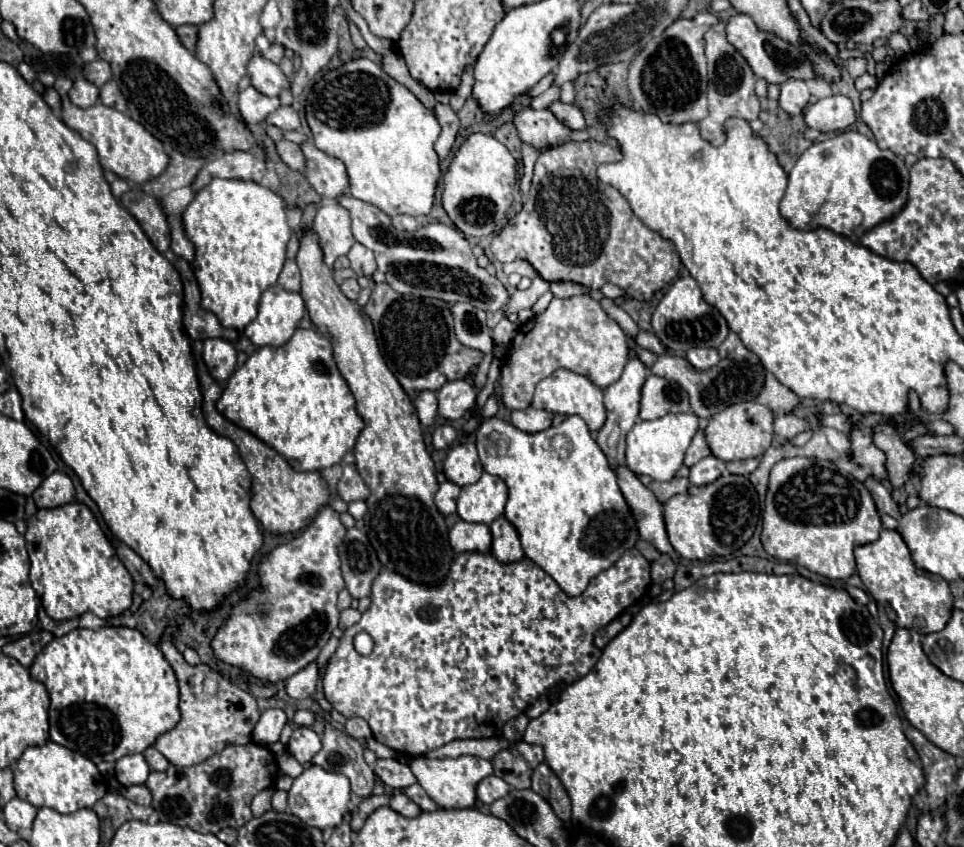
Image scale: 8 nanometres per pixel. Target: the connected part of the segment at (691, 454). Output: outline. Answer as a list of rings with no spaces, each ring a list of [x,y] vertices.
[[[703,419],[697,435],[693,437],[693,441],[691,441],[691,445],[689,445],[687,453],[685,453],[685,465],[687,465],[687,467],[691,467],[691,465],[695,465],[697,461],[701,461],[703,457],[709,457],[709,455],[711,455],[707,443],[705,443],[705,437],[703,437],[703,427],[705,427],[705,425],[707,425],[707,421]]]

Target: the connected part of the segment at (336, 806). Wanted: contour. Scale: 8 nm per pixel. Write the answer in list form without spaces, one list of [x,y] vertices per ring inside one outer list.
[[[311,765],[293,781],[293,787],[289,789],[287,795],[289,795],[287,803],[289,803],[291,815],[301,819],[305,825],[317,827],[323,831],[327,827],[339,827],[343,823],[345,813],[349,811],[347,805],[351,799],[351,789],[349,789],[349,779],[345,775],[329,773],[317,765]]]

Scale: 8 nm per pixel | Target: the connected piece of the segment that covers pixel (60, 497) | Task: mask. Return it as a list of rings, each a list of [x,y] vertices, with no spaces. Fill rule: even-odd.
[[[55,471],[49,475],[39,489],[33,493],[33,499],[39,509],[49,509],[49,507],[61,507],[65,503],[71,503],[75,497],[75,489],[71,479],[65,473]]]

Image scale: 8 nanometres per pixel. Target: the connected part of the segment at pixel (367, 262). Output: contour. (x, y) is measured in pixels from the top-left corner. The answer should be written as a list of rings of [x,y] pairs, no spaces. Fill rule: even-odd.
[[[355,243],[349,251],[349,261],[351,261],[351,269],[357,271],[359,275],[365,275],[365,277],[371,277],[373,271],[377,269],[377,263],[375,263],[375,255],[373,251],[369,251],[367,247],[363,247],[361,243]]]

